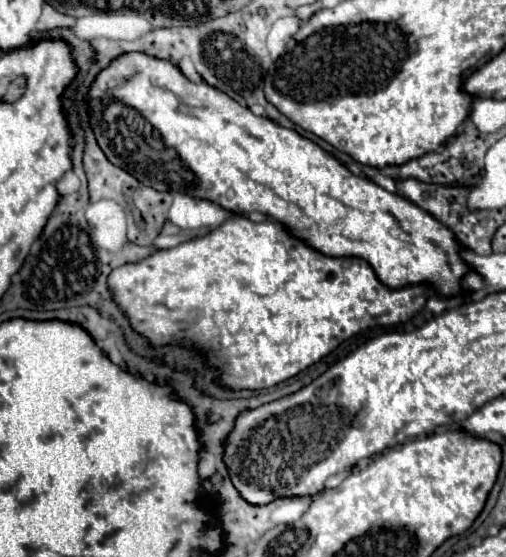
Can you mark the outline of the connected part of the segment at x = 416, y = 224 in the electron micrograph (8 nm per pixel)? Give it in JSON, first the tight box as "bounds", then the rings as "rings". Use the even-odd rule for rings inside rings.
{"bounds":[89,53,469,297],"rings":[[[141,53],[121,55],[121,59],[115,59],[107,69],[103,69],[99,73],[97,81],[91,87],[89,101],[91,101],[91,107],[93,107],[91,127],[95,131],[95,137],[97,137],[99,145],[101,145],[101,149],[105,151],[107,159],[113,165],[129,171],[141,183],[145,183],[145,185],[149,185],[149,187],[153,187],[157,191],[171,191],[173,189],[173,191],[179,191],[179,193],[185,193],[185,195],[191,195],[191,197],[209,199],[213,203],[217,203],[217,205],[221,203],[221,207],[225,207],[229,211],[243,213],[243,215],[249,215],[251,211],[261,211],[261,213],[269,215],[271,219],[275,219],[279,223],[285,223],[285,227],[293,227],[293,231],[297,231],[297,235],[301,235],[301,239],[309,239],[309,245],[311,247],[317,247],[317,251],[321,251],[323,255],[333,255],[333,257],[361,257],[361,259],[365,259],[377,271],[377,277],[381,279],[381,283],[385,283],[387,287],[407,287],[411,283],[421,283],[423,281],[423,283],[431,283],[443,295],[449,295],[451,297],[451,295],[459,293],[459,281],[461,281],[461,277],[465,275],[465,271],[469,267],[457,255],[459,243],[457,243],[453,231],[449,231],[443,223],[439,223],[435,217],[431,217],[427,211],[419,209],[417,205],[413,205],[405,197],[401,197],[397,193],[391,193],[391,191],[385,191],[383,187],[379,187],[377,183],[373,183],[369,179],[363,179],[363,177],[353,175],[333,155],[325,153],[319,145],[315,145],[313,141],[301,137],[297,131],[285,129],[285,127],[277,125],[271,119],[263,119],[263,117],[253,115],[247,107],[241,107],[237,101],[229,99],[225,93],[209,87],[207,83],[201,83],[201,85],[191,83],[169,61],[153,59],[153,57],[141,55]]]}

